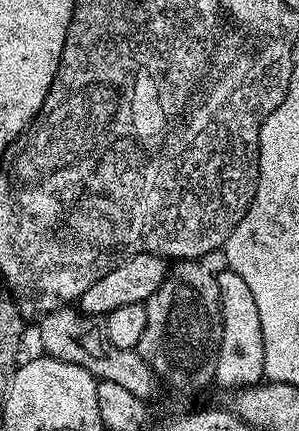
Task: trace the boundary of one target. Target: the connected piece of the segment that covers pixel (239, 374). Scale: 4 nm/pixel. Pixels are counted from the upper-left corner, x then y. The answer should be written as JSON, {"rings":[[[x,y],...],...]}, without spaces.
{"rings":[[[230,268],[218,271],[217,288],[219,289],[219,307],[221,308],[221,344],[215,365],[214,385],[224,386],[228,392],[243,390],[247,386],[258,386],[264,381],[263,365],[265,364],[265,344],[261,336],[261,316],[257,314],[257,303],[252,294]]]}

